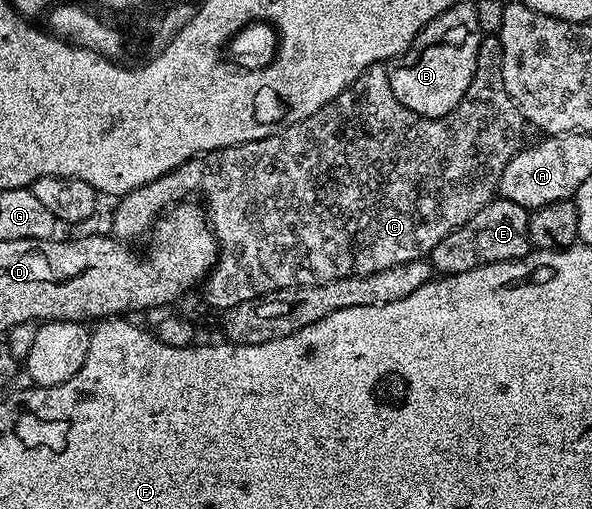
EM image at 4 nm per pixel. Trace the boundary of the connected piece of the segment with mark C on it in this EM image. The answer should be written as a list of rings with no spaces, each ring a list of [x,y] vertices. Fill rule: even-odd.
[[[485,36],[477,48],[477,64],[475,75],[457,108],[440,118],[422,118],[415,114],[397,96],[393,96],[393,88],[389,88],[389,76],[386,65],[370,66],[353,84],[349,84],[333,100],[329,100],[313,116],[302,118],[300,122],[292,122],[266,134],[264,138],[258,138],[252,142],[243,142],[239,146],[228,146],[226,150],[208,150],[202,156],[196,156],[190,162],[183,162],[175,170],[170,170],[165,176],[145,184],[141,188],[133,188],[133,192],[122,195],[111,214],[110,233],[120,242],[134,243],[134,238],[139,238],[148,233],[155,225],[156,217],[164,210],[192,197],[191,194],[198,188],[201,193],[208,194],[211,199],[205,202],[209,211],[209,221],[214,229],[216,239],[225,244],[221,254],[221,268],[216,268],[207,275],[202,283],[201,291],[207,297],[207,302],[218,312],[225,312],[245,300],[262,298],[265,294],[273,294],[276,290],[294,290],[296,286],[316,286],[332,282],[338,278],[349,276],[365,276],[373,272],[381,272],[385,268],[400,266],[406,262],[417,262],[426,259],[461,224],[473,220],[485,204],[496,197],[499,189],[499,181],[505,172],[505,164],[513,160],[513,156],[525,142],[525,119],[520,110],[513,104],[509,92],[505,92],[505,80],[503,79],[503,49],[501,40],[497,36]]]

